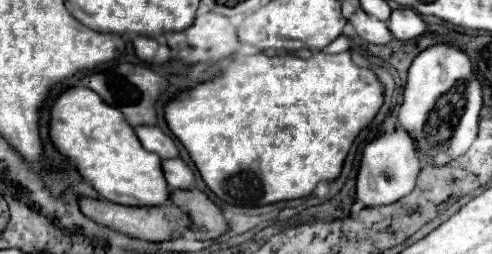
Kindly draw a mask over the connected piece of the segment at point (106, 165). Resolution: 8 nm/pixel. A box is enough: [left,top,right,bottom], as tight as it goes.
[48,88,168,206]

